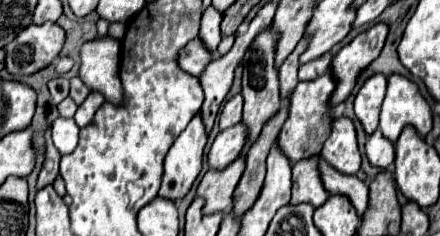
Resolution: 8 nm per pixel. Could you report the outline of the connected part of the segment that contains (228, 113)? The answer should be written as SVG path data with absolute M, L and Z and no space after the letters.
M234 95L232 99L228 99L228 103L224 105L222 109L222 115L220 115L220 129L228 129L236 123L240 123L242 119L242 95Z

